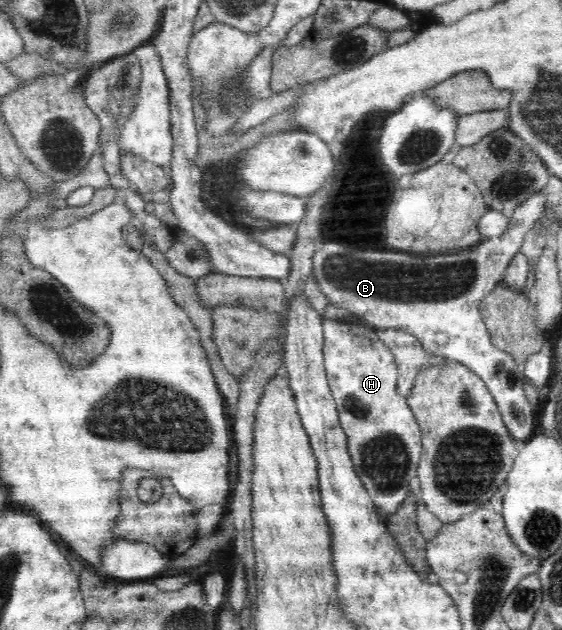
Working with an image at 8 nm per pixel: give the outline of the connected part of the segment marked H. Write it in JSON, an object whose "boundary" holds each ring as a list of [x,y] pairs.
{"boundary":[[[323,321],[324,369],[334,401],[339,411],[341,426],[348,438],[348,451],[355,472],[363,481],[366,491],[378,511],[395,514],[411,492],[410,482],[417,477],[417,468],[422,458],[421,429],[406,396],[397,392],[398,370],[391,349],[379,339],[377,331],[361,322]]]}

